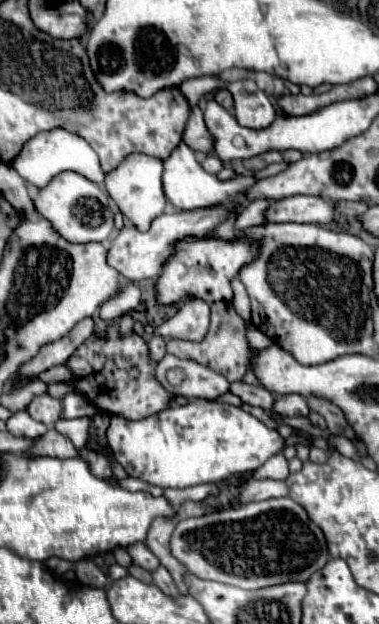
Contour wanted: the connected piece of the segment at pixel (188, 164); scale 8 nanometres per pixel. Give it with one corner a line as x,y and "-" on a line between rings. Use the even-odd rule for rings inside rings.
180,143
170,157
164,161
164,175
162,175
162,183
164,183
164,195
168,199
170,205
174,205
180,211
194,211
194,209
206,209
206,207
218,207
222,203
228,201
236,201
236,197
248,189
256,179
254,177
242,177
236,175
232,179
218,179
216,175
210,175
202,169
202,165
196,161
194,151

